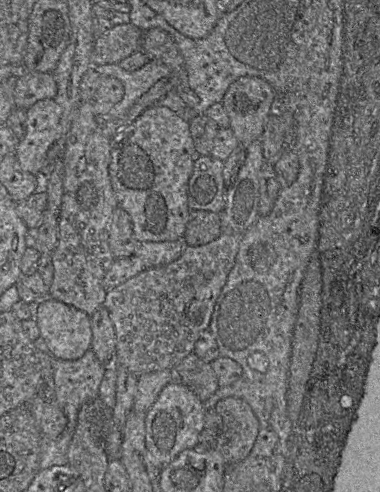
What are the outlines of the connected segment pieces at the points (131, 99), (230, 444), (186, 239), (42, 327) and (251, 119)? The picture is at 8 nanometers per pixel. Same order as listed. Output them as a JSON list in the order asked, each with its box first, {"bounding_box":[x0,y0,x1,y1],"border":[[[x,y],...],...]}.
[{"bounding_box":[92,61,169,119],"border":[[[148,61],[142,67],[127,71],[118,64],[92,66],[102,77],[118,79],[124,89],[122,99],[110,110],[106,119],[123,116],[127,110],[161,78],[169,76],[169,70],[159,62]]]},{"bounding_box":[214,397,259,464],"border":[[[227,397],[218,401],[214,409],[222,420],[220,433],[216,435],[215,449],[221,453],[226,464],[241,461],[250,453],[259,431],[259,422],[252,408],[241,398]]]},{"bounding_box":[182,210,221,246],"border":[[[190,210],[182,241],[185,246],[200,246],[215,240],[221,233],[219,213]]]},{"bounding_box":[35,296,91,360],"border":[[[47,296],[39,302],[35,321],[49,353],[56,359],[75,360],[91,349],[90,315]]]},{"bounding_box":[221,76,275,147],"border":[[[244,76],[229,86],[221,103],[239,146],[247,147],[259,140],[265,122],[274,110],[275,93],[265,80]]]}]

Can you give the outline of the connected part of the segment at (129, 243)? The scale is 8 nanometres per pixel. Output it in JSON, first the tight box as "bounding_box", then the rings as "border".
{"bounding_box":[109,206,136,258],"border":[[[117,206],[109,227],[109,247],[114,258],[135,255],[136,241],[129,215]]]}

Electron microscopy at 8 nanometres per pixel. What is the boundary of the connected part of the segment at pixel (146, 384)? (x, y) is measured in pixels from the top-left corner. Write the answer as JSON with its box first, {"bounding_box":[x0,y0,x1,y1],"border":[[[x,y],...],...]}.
{"bounding_box":[133,370,173,412],"border":[[[159,370],[138,377],[133,409],[147,412],[158,398],[162,389],[173,380],[173,370]]]}

